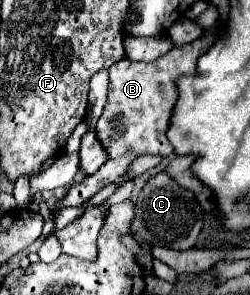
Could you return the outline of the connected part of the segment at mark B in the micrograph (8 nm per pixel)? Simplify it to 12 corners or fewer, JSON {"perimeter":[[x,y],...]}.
{"perimeter":[[217,40],[109,68],[97,138],[111,158],[173,154],[177,80]]}

